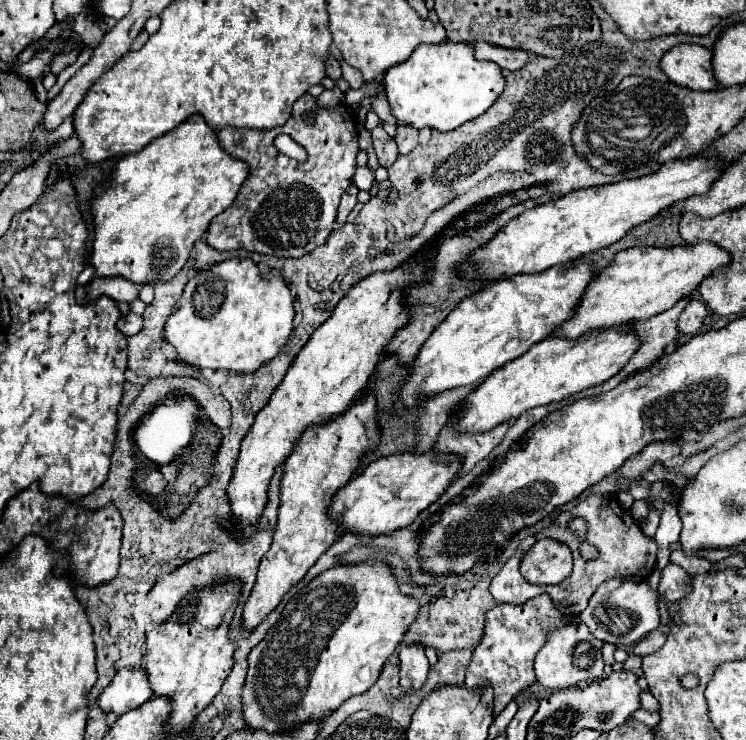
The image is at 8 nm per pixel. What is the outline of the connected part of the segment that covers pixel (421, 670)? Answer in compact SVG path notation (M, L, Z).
M409 644L399 650L399 668L401 668L401 686L405 692L415 692L423 686L429 660L425 656L423 644Z

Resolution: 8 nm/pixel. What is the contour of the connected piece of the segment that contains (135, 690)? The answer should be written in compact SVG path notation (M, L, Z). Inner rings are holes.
M121 668L113 682L99 696L99 704L105 712L123 714L151 698L151 684L147 684L147 672L143 668Z

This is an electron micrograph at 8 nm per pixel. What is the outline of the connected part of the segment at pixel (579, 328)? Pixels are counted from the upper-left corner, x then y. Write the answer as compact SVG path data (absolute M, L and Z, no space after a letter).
M699 242L691 246L673 246L673 248L629 248L619 252L615 260L599 272L599 276L587 286L583 300L575 308L575 316L565 322L553 336L579 338L583 332L597 328L613 328L631 324L637 320L651 318L669 310L679 298L691 294L703 278L729 266L727 250L711 242Z

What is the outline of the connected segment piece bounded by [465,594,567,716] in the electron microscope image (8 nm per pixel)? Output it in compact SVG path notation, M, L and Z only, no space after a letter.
M541 594L527 600L521 606L497 604L487 612L485 636L481 644L473 650L473 660L467 668L465 686L479 688L483 682L489 682L495 692L495 716L517 698L517 694L535 682L533 660L539 648L545 642L545 636L557 626L565 626L565 616L553 606L547 594Z

